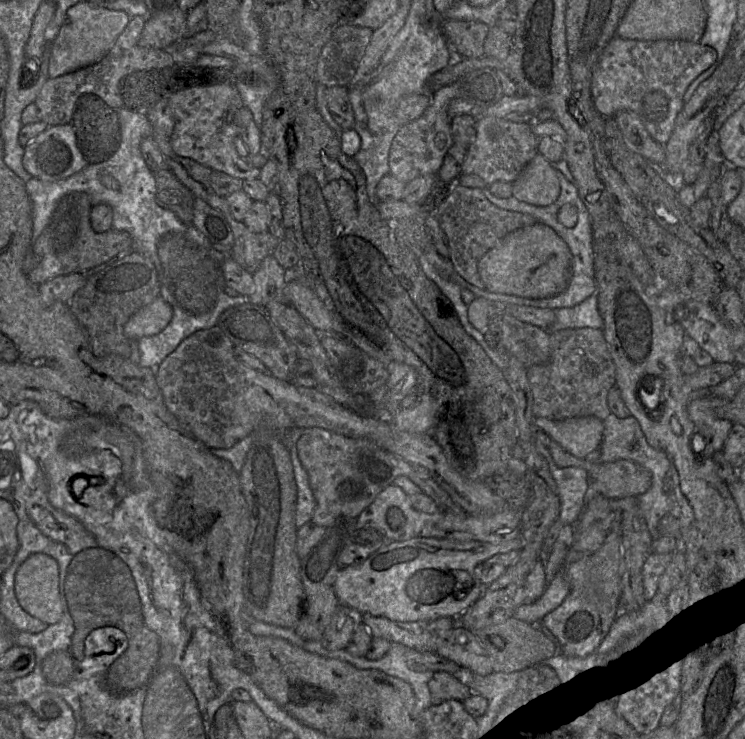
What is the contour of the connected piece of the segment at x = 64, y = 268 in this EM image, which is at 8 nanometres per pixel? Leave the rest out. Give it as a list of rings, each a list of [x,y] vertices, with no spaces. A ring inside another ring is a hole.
[[[73,191],[61,198],[47,226],[31,244],[36,264],[27,277],[32,284],[40,285],[60,275],[86,271],[132,249],[132,237],[127,231],[93,230],[90,221],[92,206],[90,197],[84,192]]]

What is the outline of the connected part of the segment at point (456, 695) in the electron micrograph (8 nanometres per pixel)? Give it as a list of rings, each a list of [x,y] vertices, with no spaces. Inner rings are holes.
[[[462,671],[454,674],[448,672],[436,672],[428,683],[429,692],[433,705],[438,705],[447,700],[464,701],[474,694],[471,688],[461,677]]]

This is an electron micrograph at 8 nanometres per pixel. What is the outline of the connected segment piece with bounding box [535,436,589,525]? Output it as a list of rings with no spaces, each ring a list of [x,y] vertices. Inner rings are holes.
[[[535,436],[537,451],[547,461],[551,475],[557,484],[560,497],[559,519],[564,525],[578,523],[584,511],[584,499],[589,489],[589,477],[585,469],[580,467],[558,466],[549,449]]]

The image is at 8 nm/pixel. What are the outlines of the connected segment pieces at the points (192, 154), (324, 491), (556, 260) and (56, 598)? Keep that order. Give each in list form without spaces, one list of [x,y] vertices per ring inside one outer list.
[[[223,82],[188,89],[172,95],[169,104],[175,119],[171,145],[178,155],[242,180],[260,178],[261,169],[247,163],[235,148],[234,140],[240,137],[241,129],[234,123],[234,113],[244,106],[235,84]]]
[[[320,427],[305,428],[305,431],[297,441],[297,454],[308,473],[310,486],[316,501],[311,517],[311,521],[314,524],[329,527],[339,517],[355,519],[385,488],[371,481],[359,469],[359,454],[366,445],[372,443],[374,442],[367,438],[350,437]]]
[[[537,222],[503,237],[480,259],[478,272],[489,292],[540,299],[566,290],[571,279],[571,262],[566,242],[551,227]]]
[[[43,553],[28,557],[15,574],[14,592],[19,605],[29,615],[48,625],[61,619],[63,607],[59,592],[59,568],[54,558]]]

